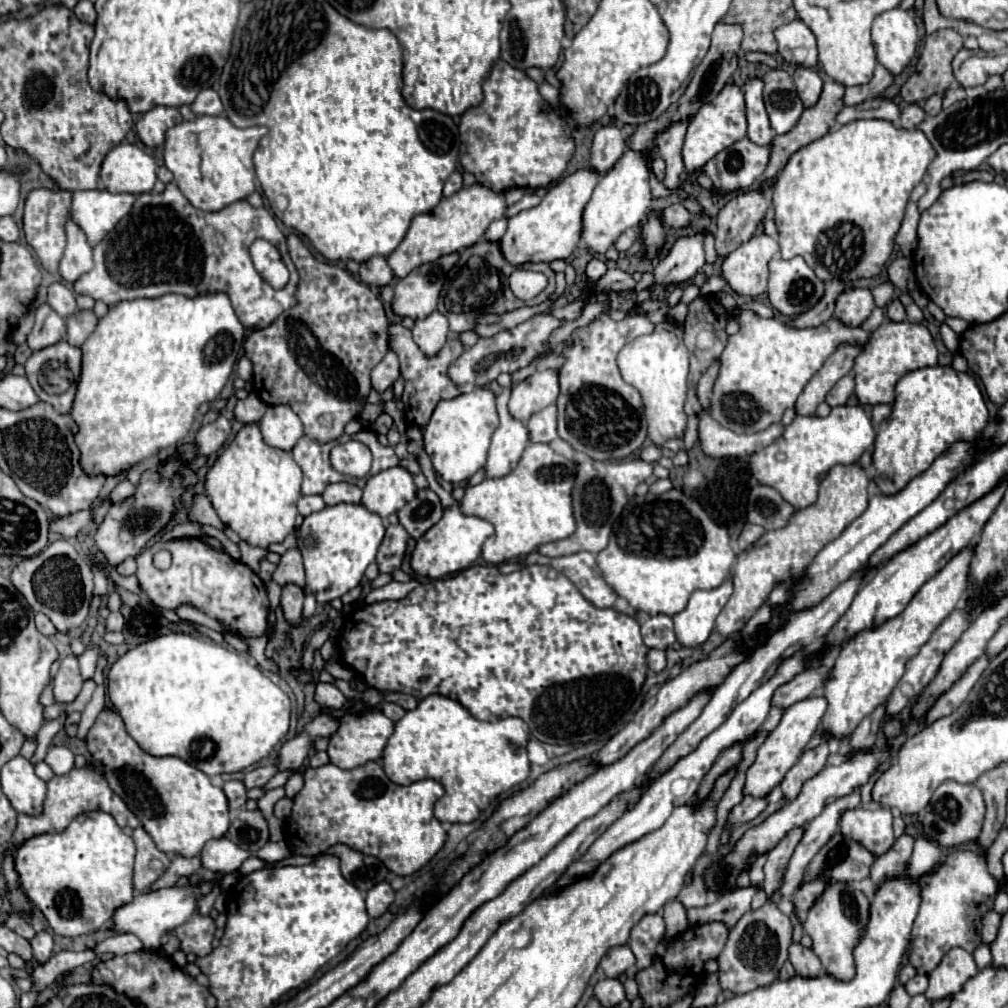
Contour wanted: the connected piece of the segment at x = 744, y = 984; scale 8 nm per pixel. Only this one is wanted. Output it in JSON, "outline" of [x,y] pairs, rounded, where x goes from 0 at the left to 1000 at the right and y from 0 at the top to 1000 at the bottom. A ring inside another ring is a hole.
{"outline":[[[760,894],[750,904],[744,902],[724,924],[720,939],[712,949],[712,959],[714,959],[712,969],[716,981],[724,981],[726,985],[734,987],[772,971],[772,963],[782,951],[784,936],[786,936],[786,916],[770,900],[768,894]],[[762,928],[766,928],[766,932],[762,932]]]}

